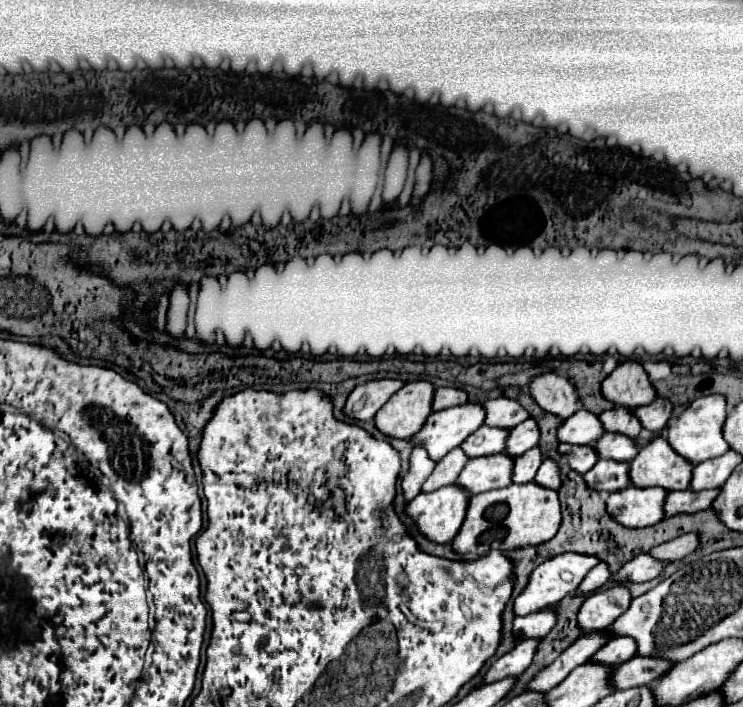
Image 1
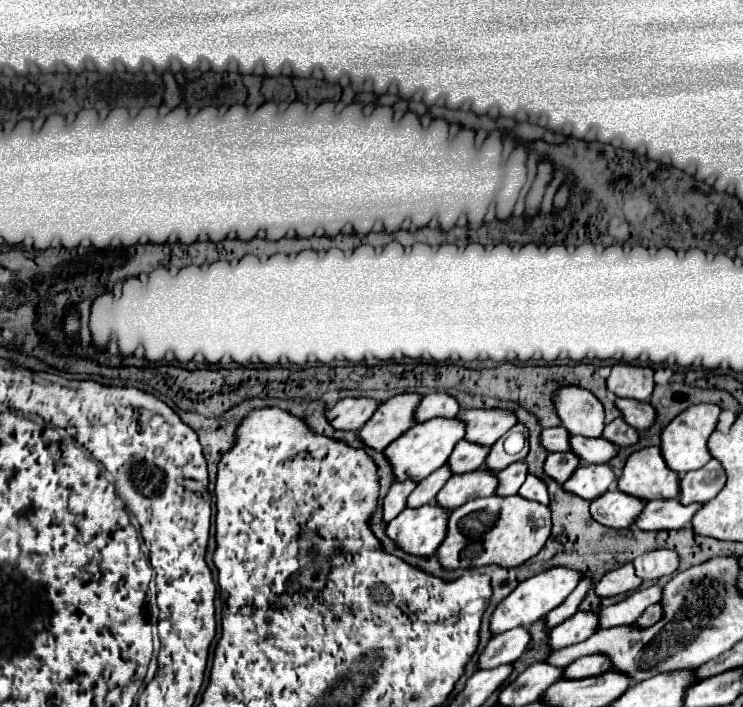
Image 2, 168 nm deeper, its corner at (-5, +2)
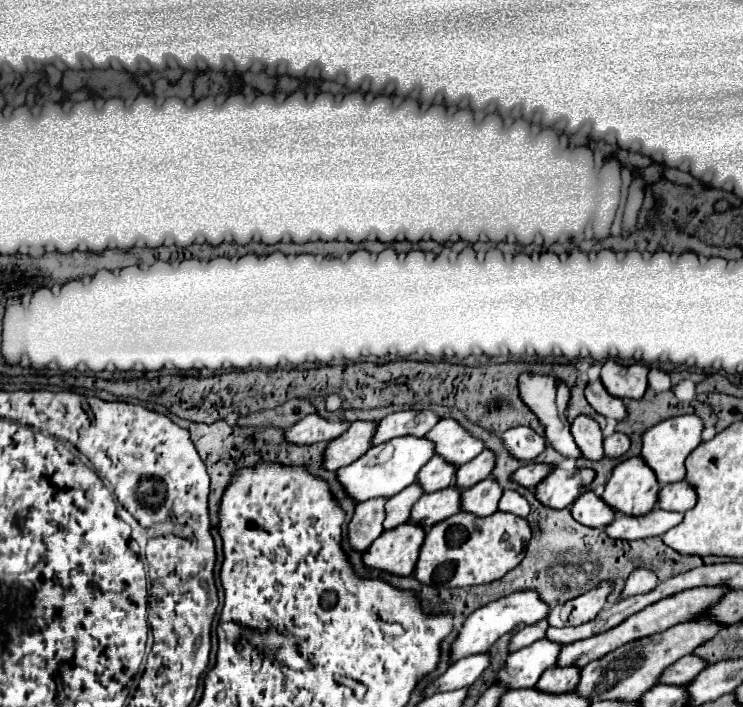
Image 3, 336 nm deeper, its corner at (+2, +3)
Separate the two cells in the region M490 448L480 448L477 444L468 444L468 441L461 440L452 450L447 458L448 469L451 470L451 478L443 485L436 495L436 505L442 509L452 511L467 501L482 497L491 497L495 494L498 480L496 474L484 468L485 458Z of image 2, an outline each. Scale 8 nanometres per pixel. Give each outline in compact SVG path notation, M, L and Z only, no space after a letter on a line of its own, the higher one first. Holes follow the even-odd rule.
M461 440L447 458L448 469L452 476L462 476L482 469L488 451L490 448L480 448L477 444L468 444L468 441Z
M485 468L475 472L451 476L436 495L436 505L442 509L452 511L467 501L482 497L491 497L495 494L498 480L496 474Z

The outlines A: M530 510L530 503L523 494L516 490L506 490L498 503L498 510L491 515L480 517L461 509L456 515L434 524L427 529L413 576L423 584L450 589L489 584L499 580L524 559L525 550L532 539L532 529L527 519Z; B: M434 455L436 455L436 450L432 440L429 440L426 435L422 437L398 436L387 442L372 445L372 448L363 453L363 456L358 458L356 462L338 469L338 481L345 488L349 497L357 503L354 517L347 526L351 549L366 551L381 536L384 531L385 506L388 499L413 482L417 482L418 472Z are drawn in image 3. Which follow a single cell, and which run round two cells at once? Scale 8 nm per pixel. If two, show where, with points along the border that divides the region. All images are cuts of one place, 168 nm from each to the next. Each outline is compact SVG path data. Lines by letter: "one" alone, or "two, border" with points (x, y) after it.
A: two, border (498, 510), (512, 513), (526, 517)
B: two, border (388, 498), (376, 496), (357, 503)

